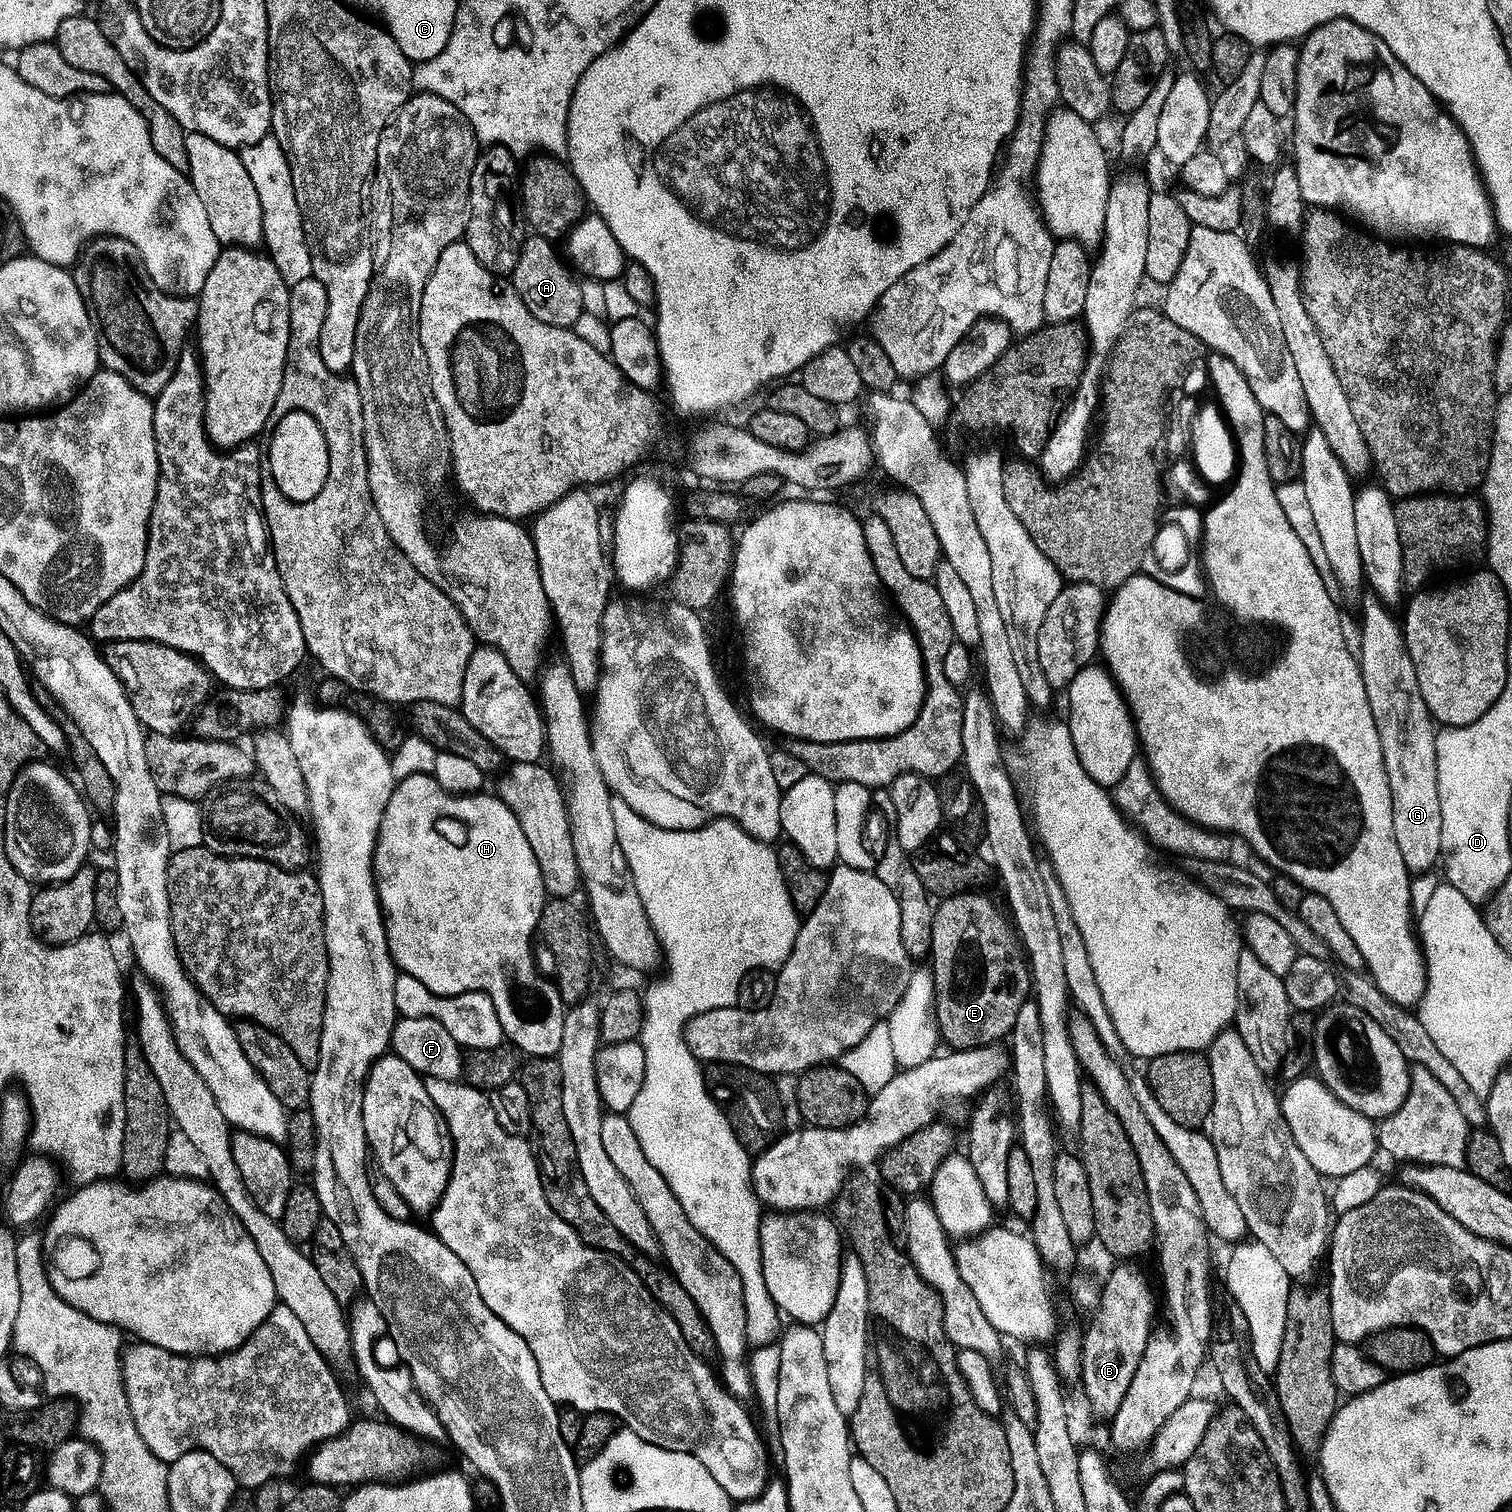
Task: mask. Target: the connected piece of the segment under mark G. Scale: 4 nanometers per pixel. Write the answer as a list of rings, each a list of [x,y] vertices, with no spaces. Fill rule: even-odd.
[[[1374,594],[1364,600],[1364,626],[1360,634],[1358,659],[1360,673],[1366,682],[1366,698],[1370,698],[1370,710],[1374,710],[1374,726],[1378,726],[1378,738],[1382,738],[1382,758],[1386,762],[1386,774],[1390,778],[1390,794],[1394,798],[1394,834],[1406,858],[1409,872],[1419,874],[1437,867],[1442,856],[1442,798],[1438,794],[1438,754],[1436,753],[1437,725],[1422,698],[1418,686],[1418,674],[1404,641],[1401,621],[1391,616],[1389,605],[1383,604]]]

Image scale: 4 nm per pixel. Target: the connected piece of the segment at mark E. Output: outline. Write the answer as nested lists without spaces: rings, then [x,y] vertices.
[[[965,890],[957,896],[948,899],[941,899],[932,917],[932,950],[930,961],[932,960],[932,976],[934,981],[934,1015],[940,1029],[940,1035],[945,1045],[949,1044],[952,1050],[971,1050],[995,1045],[1000,1039],[1011,1037],[1015,1030],[1015,1022],[1018,1020],[1019,1011],[1024,1003],[1030,1000],[1034,992],[1032,973],[1027,959],[1022,958],[1022,948],[1018,942],[1018,933],[1013,921],[1006,915],[1005,909],[1000,908],[988,896],[979,896],[975,890]]]

